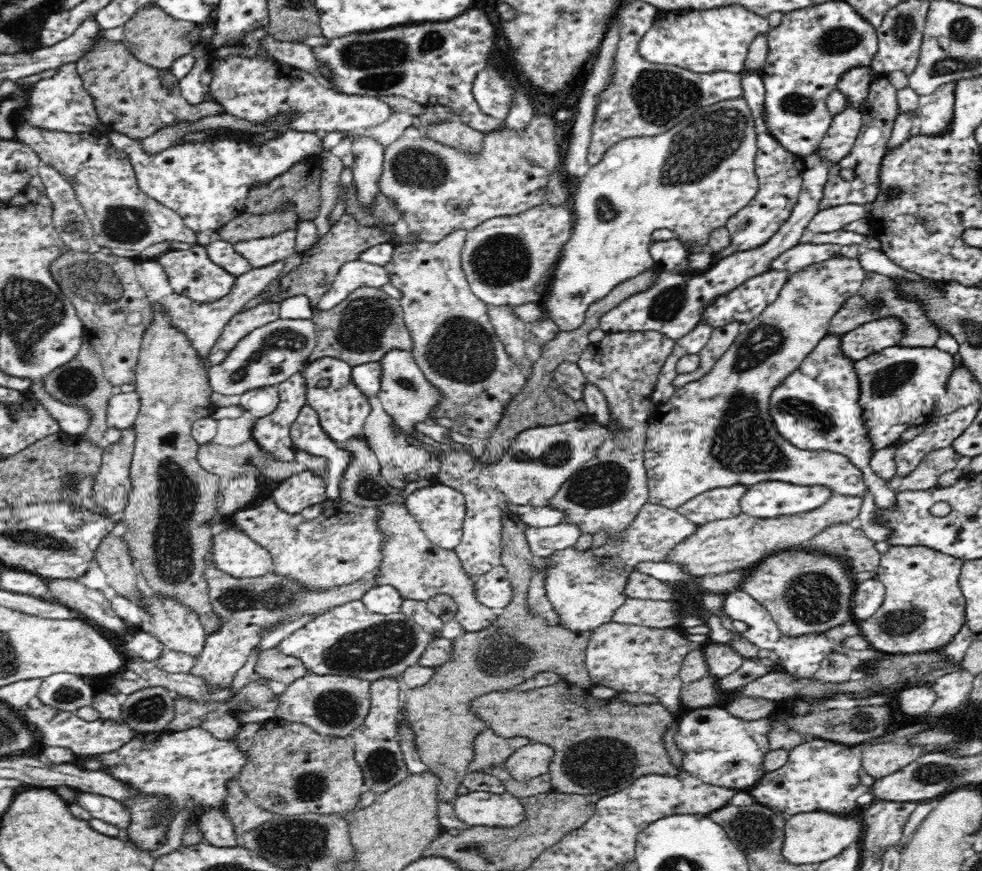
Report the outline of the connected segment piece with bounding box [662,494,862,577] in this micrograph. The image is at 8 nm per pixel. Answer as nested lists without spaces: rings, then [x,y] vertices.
[[[832,494],[821,507],[802,514],[792,514],[791,517],[758,519],[741,512],[734,518],[698,526],[696,533],[674,546],[662,561],[682,565],[682,571],[690,577],[718,575],[753,567],[770,553],[807,544],[811,538],[828,529],[828,526],[856,522],[861,506],[860,498]]]

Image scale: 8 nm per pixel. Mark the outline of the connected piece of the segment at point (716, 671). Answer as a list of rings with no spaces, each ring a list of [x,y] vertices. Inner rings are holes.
[[[710,642],[702,647],[702,652],[710,676],[717,679],[732,674],[745,662],[743,656],[740,656],[730,645],[724,643]]]

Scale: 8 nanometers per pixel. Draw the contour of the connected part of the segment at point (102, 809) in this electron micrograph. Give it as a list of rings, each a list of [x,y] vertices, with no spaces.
[[[78,791],[78,804],[91,814],[91,818],[98,818],[125,832],[130,824],[130,816],[124,805],[113,798],[88,792]]]

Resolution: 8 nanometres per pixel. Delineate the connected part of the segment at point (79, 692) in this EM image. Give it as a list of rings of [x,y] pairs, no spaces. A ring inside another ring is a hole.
[[[59,673],[42,680],[37,696],[46,706],[76,714],[82,706],[91,706],[97,691],[83,676]]]

